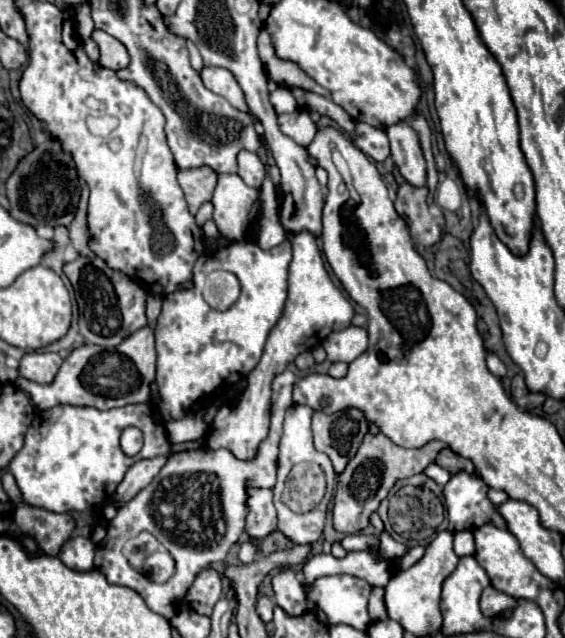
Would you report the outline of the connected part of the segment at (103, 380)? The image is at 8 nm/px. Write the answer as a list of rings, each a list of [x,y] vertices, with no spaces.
[[[148,294],[146,300],[146,316],[148,326],[128,336],[116,348],[102,348],[84,344],[74,348],[68,358],[62,362],[56,378],[44,386],[38,382],[28,382],[26,378],[16,378],[16,386],[30,394],[34,406],[38,410],[48,410],[56,404],[74,404],[74,406],[94,406],[100,410],[110,410],[126,404],[150,402],[150,382],[154,382],[156,374],[156,350],[154,350],[154,326],[160,314],[162,296]]]

